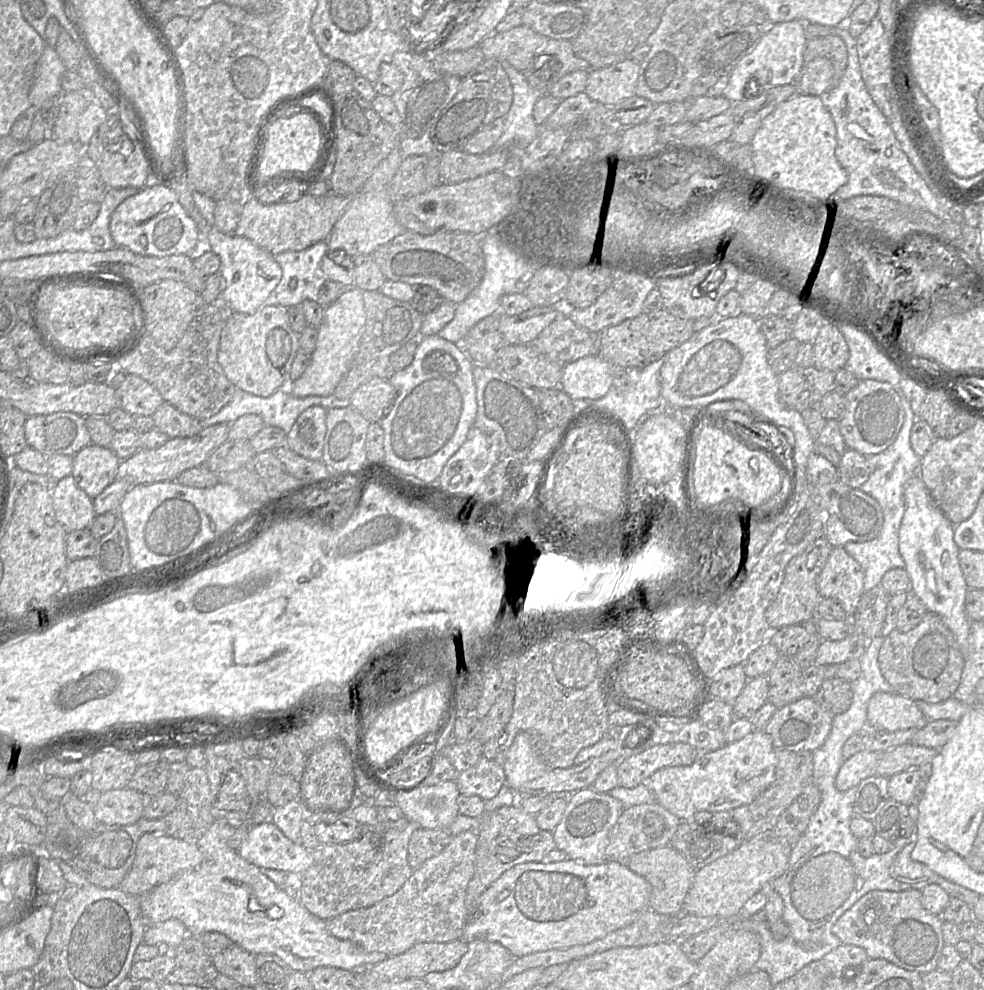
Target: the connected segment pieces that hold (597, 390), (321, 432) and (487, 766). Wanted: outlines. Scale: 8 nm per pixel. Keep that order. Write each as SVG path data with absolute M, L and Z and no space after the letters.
M597 355L568 362L562 367L560 387L572 400L599 399L611 388L613 367Z
M311 406L303 411L286 434L285 445L305 459L321 461L326 434L326 412L321 406Z
M482 756L474 766L458 774L456 783L460 794L466 796L475 795L484 801L488 801L494 798L506 784L506 776L503 765L499 765L495 761Z

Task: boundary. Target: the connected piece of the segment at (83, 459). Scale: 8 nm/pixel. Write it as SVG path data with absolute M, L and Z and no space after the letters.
M90 443L73 456L71 476L93 499L116 479L120 461L110 447Z

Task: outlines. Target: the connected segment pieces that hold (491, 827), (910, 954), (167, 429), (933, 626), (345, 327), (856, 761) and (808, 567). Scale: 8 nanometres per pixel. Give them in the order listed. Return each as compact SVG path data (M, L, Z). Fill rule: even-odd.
M516 803L485 812L481 818L475 852L475 873L466 893L470 918L478 910L482 894L507 870L518 864L542 862L549 852L556 849L553 832L539 828L536 817L524 812Z
M873 890L862 896L833 925L832 932L842 944L862 947L869 959L885 959L908 971L926 974L937 968L945 942L942 935L942 919L926 910L921 903L921 890L904 891Z
M163 402L153 413L153 428L163 432L169 438L190 437L202 430L201 422L174 406Z
M929 611L912 630L902 632L894 629L884 637L878 662L883 677L896 693L929 703L942 702L954 696L965 665L952 632L938 614Z
M355 286L347 287L336 301L324 308L323 320L317 328L317 343L310 356L310 362L301 376L286 388L297 397L331 395L348 372L357 354L365 322L363 291Z
M862 750L846 759L835 778L837 790L847 791L852 787L857 787L863 779L876 775L880 754Z
M821 537L789 561L777 596L765 611L765 618L771 631L815 619L816 608L817 616L825 619L845 620L848 618L841 604L833 598L821 598L817 587L818 576L833 548L834 546L826 538Z

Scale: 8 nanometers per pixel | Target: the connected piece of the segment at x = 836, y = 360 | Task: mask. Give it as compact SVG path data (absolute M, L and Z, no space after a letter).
M826 322L813 343L815 367L833 372L845 367L850 356L848 344L834 324Z

